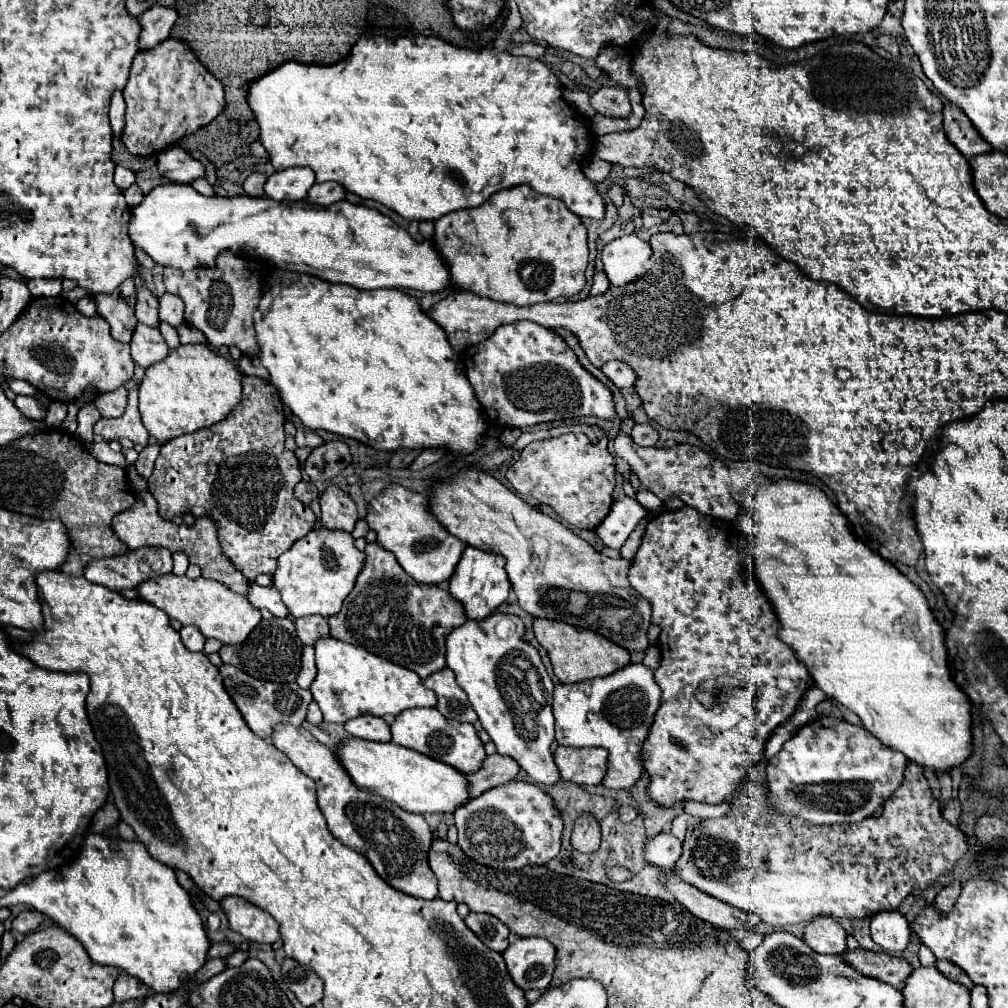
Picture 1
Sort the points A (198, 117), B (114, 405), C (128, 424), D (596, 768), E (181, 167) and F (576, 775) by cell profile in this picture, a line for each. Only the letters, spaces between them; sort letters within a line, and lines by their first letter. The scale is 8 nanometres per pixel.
A
B
C
D F
E

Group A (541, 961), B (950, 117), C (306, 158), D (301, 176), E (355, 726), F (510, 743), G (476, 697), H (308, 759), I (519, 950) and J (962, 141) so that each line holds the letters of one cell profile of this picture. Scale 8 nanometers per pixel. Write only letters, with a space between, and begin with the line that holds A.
A I
B J
C
D
E
F G
H

